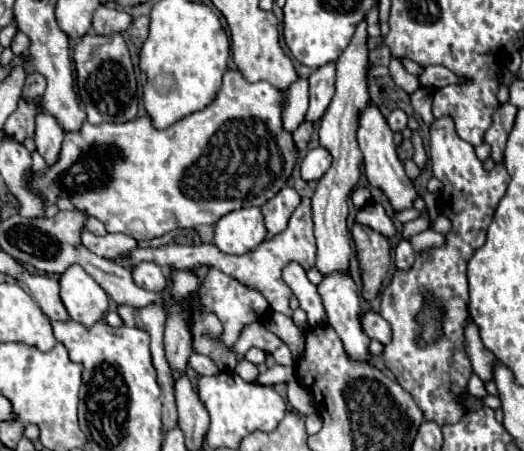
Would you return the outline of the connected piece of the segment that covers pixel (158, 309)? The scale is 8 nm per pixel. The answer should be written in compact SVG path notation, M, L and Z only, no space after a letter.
M118 306L118 314L126 326L140 328L150 334L150 352L152 362L158 374L160 386L160 402L162 402L162 424L164 432L176 426L176 402L174 402L174 380L170 374L170 366L164 356L164 318L166 312L162 306L146 306L144 310L132 310L132 306Z

